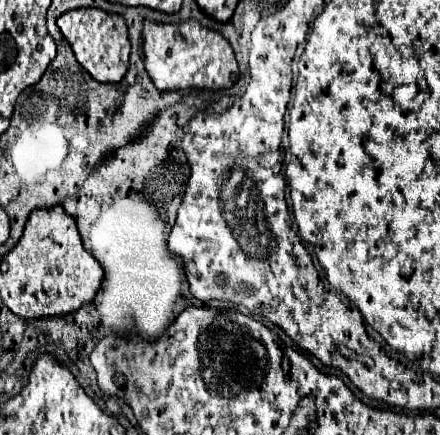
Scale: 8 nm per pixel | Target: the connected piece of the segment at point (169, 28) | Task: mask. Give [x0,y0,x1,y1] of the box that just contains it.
[143,20,239,90]

